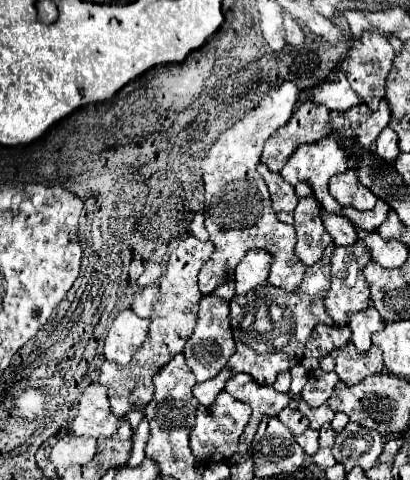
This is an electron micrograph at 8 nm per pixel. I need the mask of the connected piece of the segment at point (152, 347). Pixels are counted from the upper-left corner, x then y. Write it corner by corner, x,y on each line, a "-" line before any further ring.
195,237
183,239
177,249
171,253
167,261
167,271
159,281
157,301
151,311
151,325
145,343
137,349
137,357
133,357
127,365
117,365
113,361
103,361
95,373
95,381
109,387
109,403
117,417
123,417
127,411
143,409
147,401
153,397
153,375
171,361
177,353
183,351
187,339
193,333
197,323
197,312
201,293
197,287
199,269
209,261
215,251
211,241
199,241

